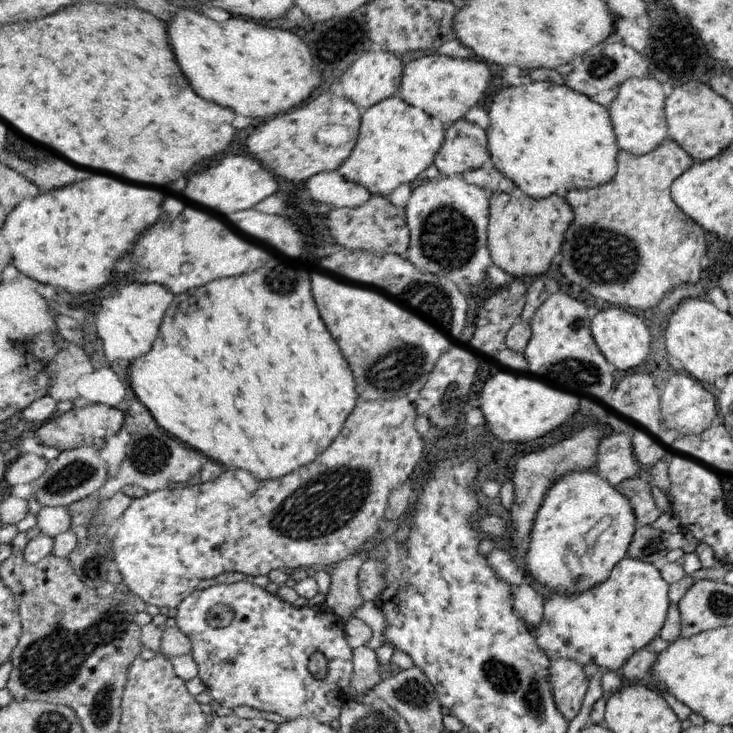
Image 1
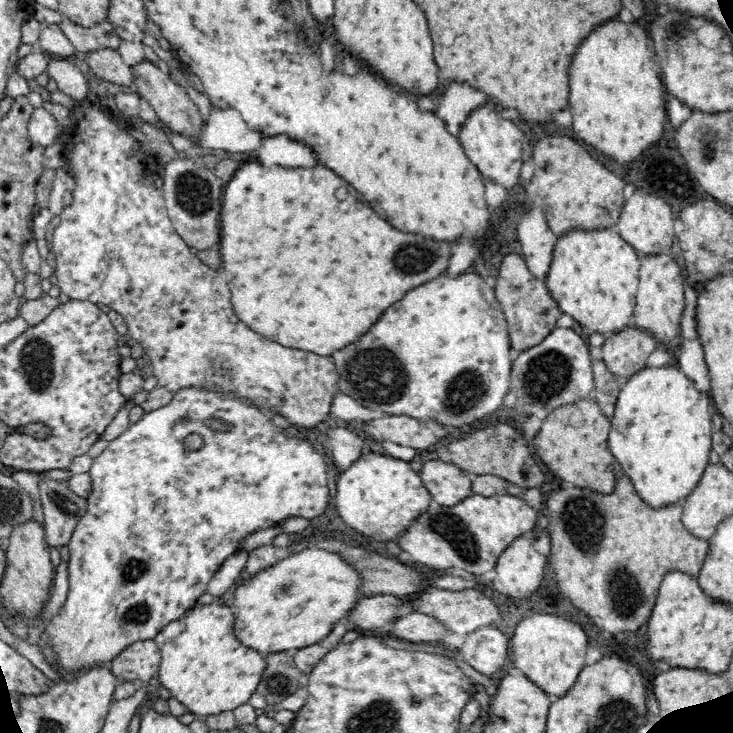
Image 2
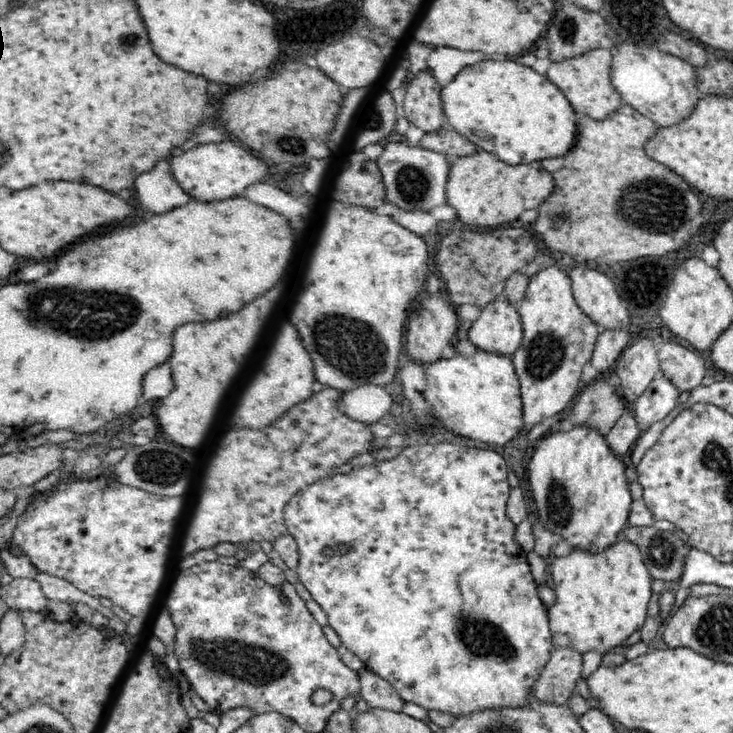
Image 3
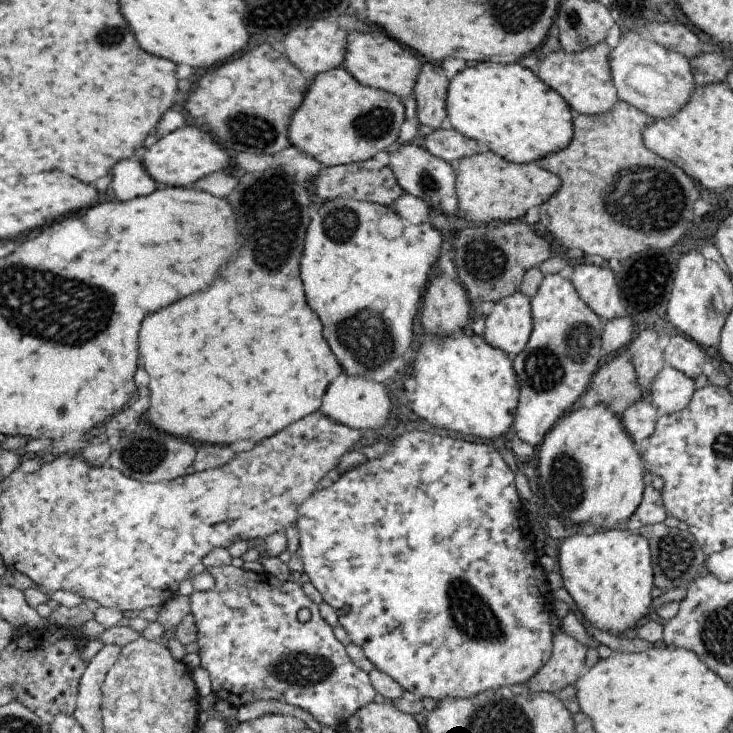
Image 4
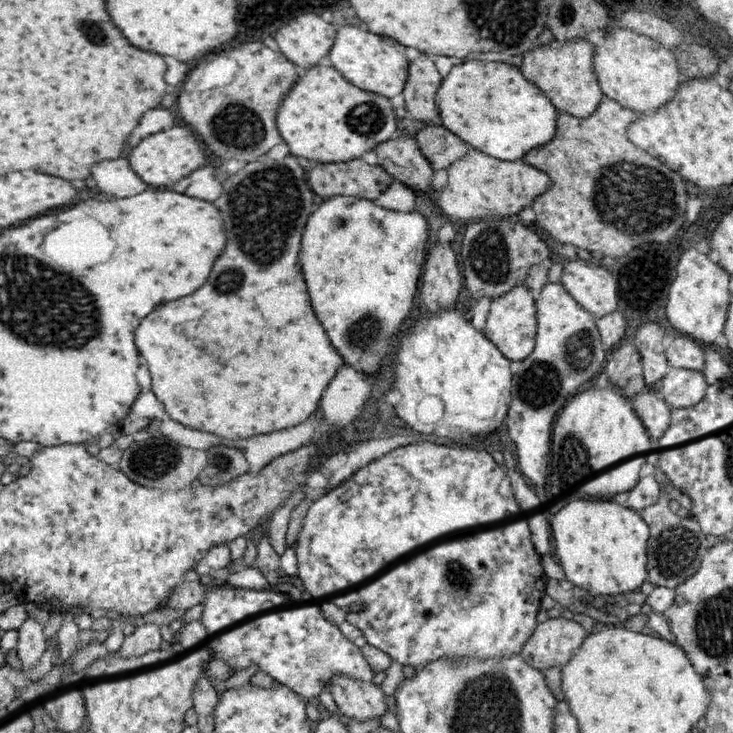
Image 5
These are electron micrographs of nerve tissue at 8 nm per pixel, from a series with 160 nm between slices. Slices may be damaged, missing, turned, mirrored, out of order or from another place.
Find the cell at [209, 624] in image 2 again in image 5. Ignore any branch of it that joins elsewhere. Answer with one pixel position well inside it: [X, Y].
[601, 548]

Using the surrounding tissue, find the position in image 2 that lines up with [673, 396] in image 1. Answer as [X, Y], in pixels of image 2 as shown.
[481, 634]

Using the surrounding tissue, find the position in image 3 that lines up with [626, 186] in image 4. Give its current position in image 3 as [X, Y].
[614, 181]

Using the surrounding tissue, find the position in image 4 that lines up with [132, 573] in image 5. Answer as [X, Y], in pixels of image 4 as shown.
[128, 564]

